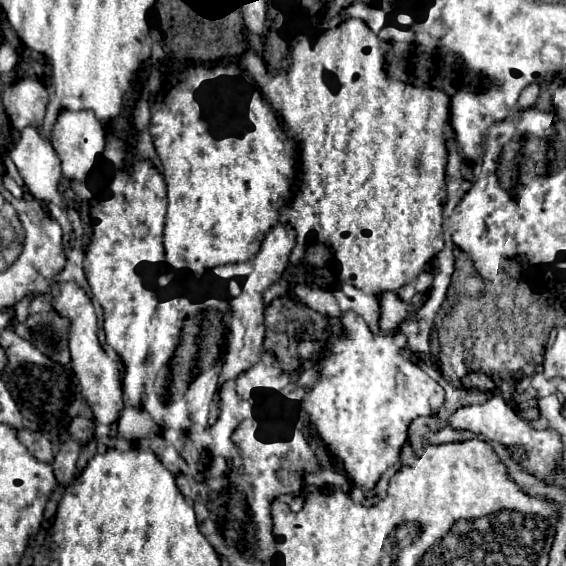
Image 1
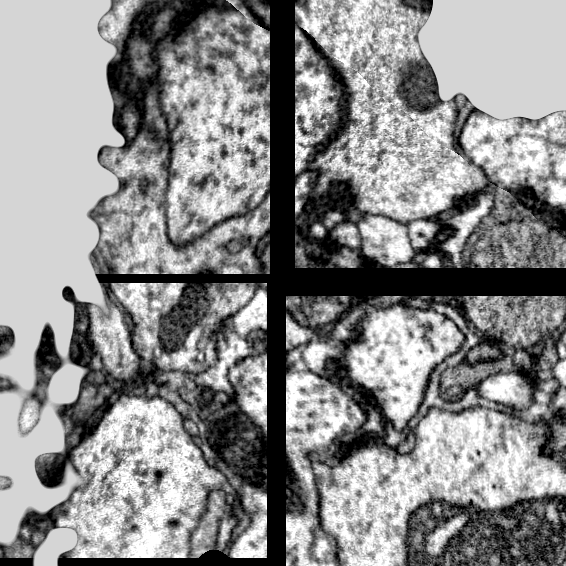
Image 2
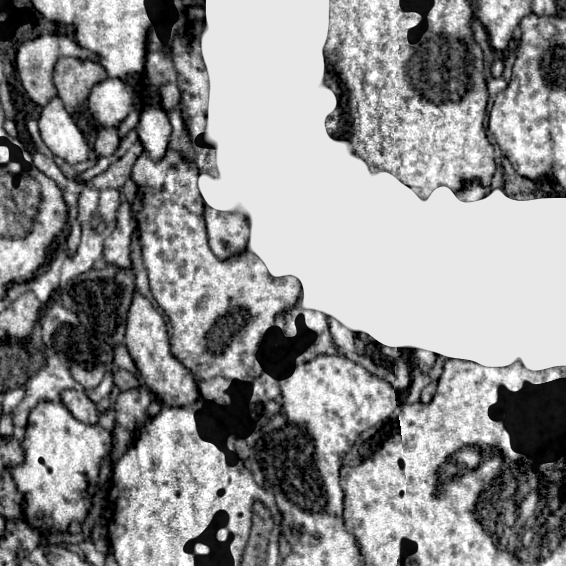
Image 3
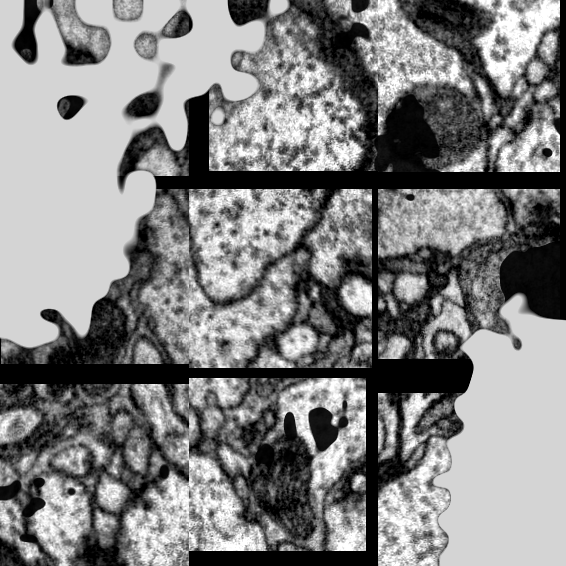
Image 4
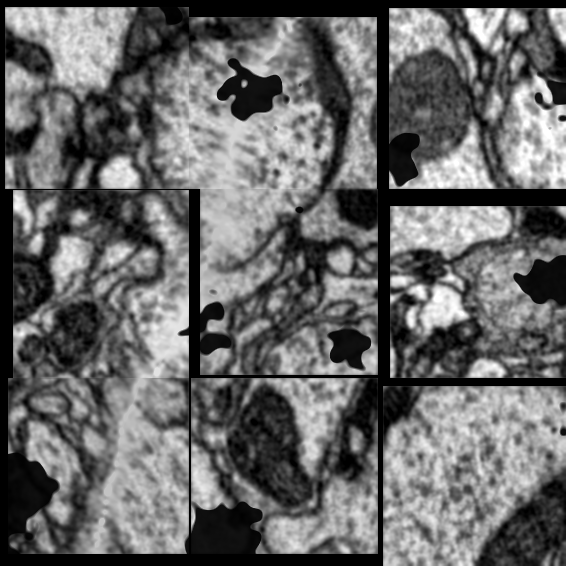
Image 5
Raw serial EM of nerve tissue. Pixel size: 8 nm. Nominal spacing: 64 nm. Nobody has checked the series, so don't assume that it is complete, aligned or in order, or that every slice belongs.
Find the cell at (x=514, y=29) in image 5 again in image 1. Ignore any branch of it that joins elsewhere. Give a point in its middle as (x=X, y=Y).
(x=537, y=194)

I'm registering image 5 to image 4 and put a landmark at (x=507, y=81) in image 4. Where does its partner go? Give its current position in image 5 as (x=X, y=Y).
(x=484, y=43)

